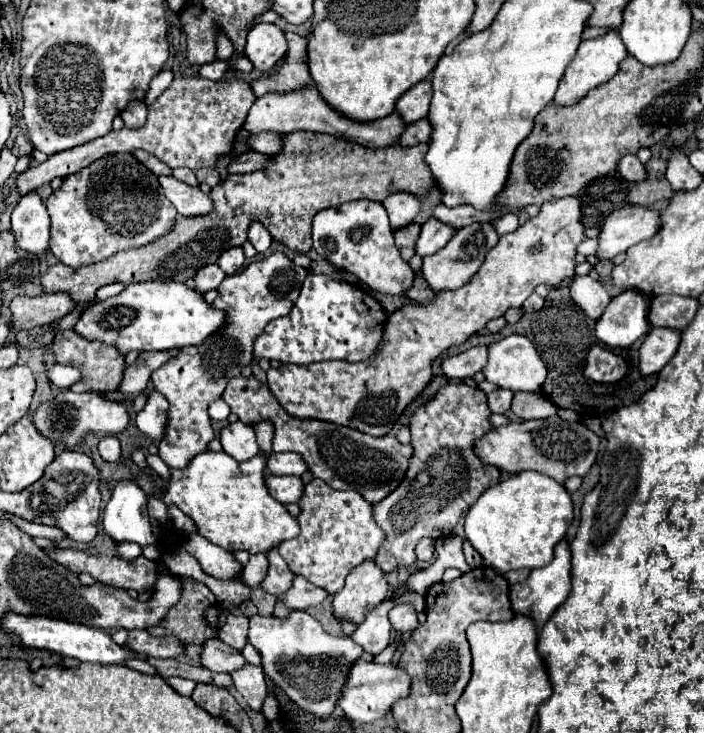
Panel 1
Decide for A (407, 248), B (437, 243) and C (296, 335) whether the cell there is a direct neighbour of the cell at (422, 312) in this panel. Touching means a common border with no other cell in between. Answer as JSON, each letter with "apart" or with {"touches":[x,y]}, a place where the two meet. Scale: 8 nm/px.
{"A":"apart","B":"apart","C":{"touches":[343,360]}}

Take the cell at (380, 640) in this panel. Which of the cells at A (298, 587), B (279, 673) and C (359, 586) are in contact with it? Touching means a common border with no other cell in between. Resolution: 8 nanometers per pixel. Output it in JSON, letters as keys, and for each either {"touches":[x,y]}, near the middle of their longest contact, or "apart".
{"A":"apart","B":{"touches":[357,643]},"C":{"touches":[370,610]}}

